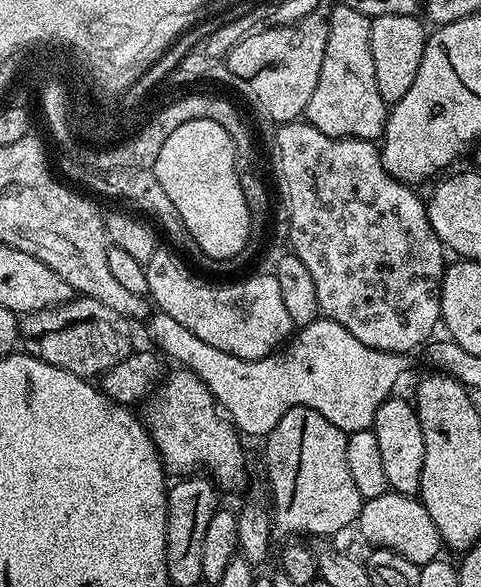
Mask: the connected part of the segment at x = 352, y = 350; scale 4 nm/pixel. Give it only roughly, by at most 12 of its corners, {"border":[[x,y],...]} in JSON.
{"border":[[158,310],[152,346],[193,372],[244,436],[293,407],[370,430],[406,358],[332,319],[259,359]]}

